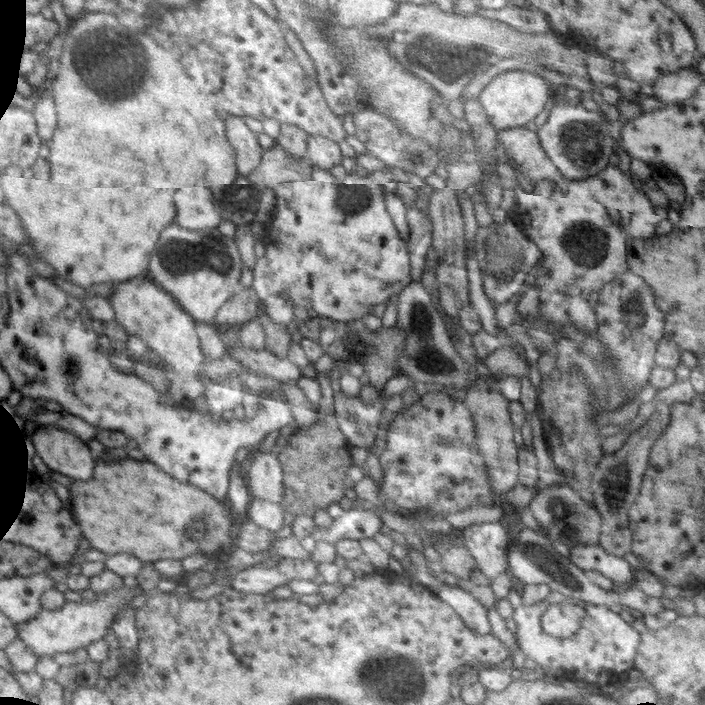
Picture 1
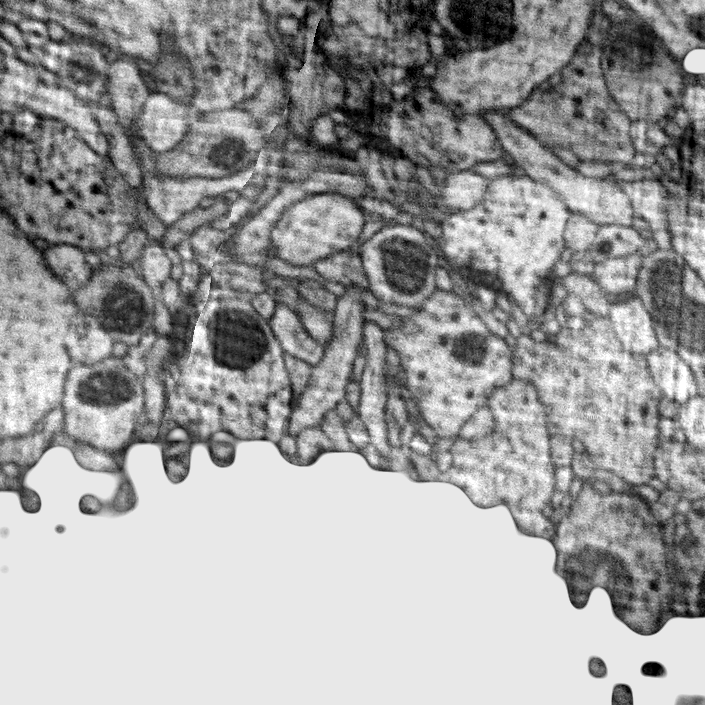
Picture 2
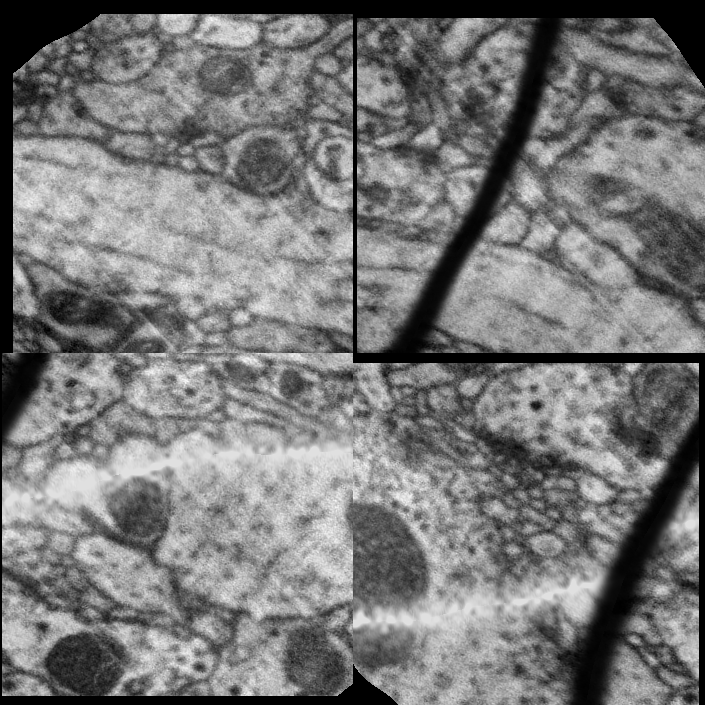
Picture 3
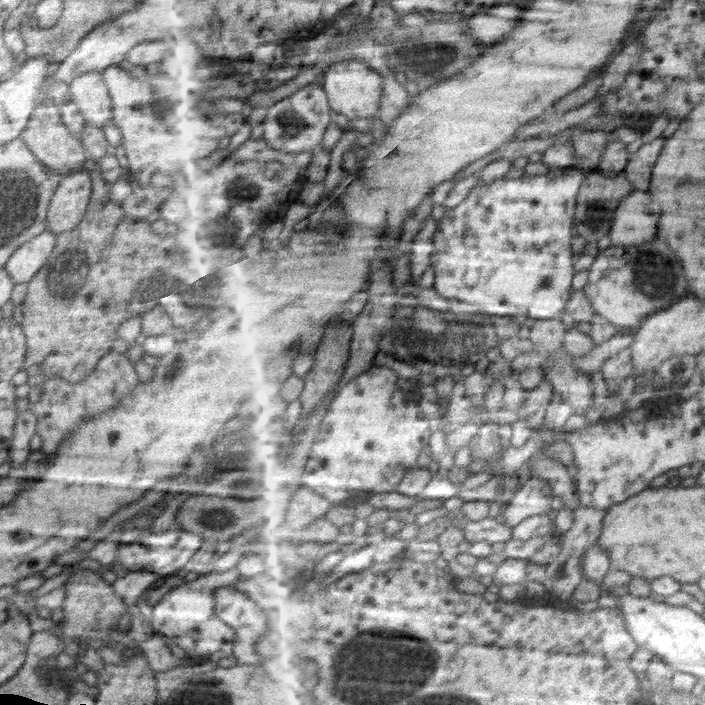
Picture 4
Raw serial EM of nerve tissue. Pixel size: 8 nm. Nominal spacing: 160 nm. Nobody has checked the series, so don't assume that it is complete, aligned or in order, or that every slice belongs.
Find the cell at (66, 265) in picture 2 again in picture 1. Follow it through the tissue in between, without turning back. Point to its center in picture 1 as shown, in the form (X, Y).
(247, 146)

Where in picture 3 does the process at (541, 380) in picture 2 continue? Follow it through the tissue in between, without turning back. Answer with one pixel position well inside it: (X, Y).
(194, 93)

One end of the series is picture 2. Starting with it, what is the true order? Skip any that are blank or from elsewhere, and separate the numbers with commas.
2, 1, 4, 3

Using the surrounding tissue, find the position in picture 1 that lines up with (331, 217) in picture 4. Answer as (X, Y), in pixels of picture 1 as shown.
(508, 242)

